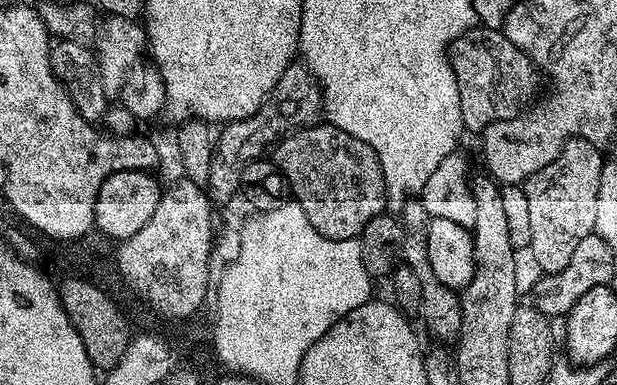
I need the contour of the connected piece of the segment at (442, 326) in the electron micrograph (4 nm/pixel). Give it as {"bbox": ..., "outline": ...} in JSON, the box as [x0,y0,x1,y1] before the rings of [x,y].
{"bbox":[398,198,461,342],"outline":[[[410,198],[407,199],[401,206],[402,212],[398,214],[398,219],[401,228],[403,228],[403,242],[401,247],[401,259],[403,263],[411,268],[416,276],[418,276],[419,283],[422,284],[422,304],[420,305],[420,318],[428,325],[429,332],[436,337],[437,341],[448,342],[453,341],[461,328],[461,304],[460,297],[457,291],[454,291],[442,284],[438,280],[438,276],[434,275],[434,270],[430,265],[429,253],[427,251],[427,233],[429,231],[429,220],[431,215],[426,212],[426,208],[421,199]]]}

